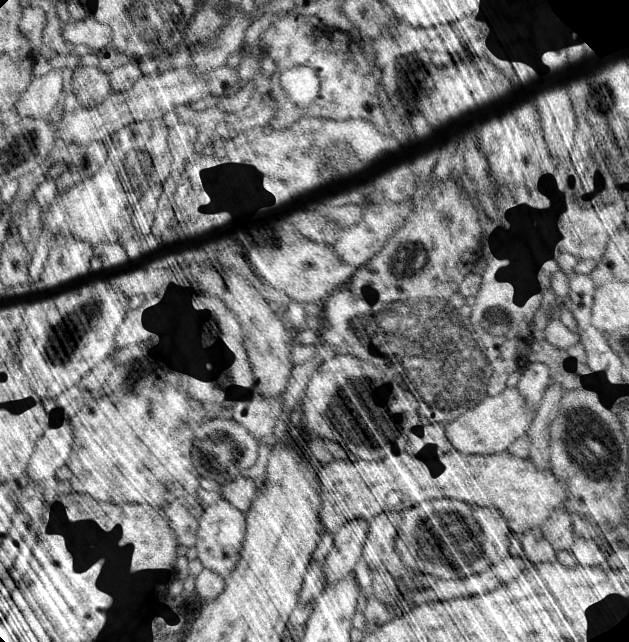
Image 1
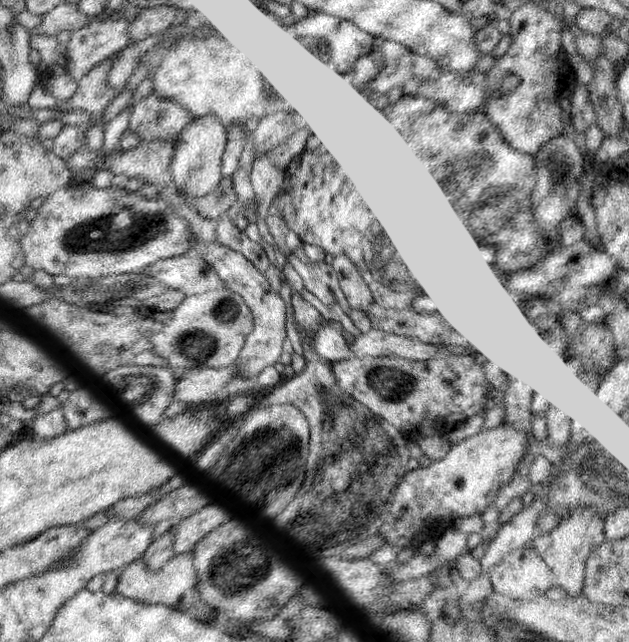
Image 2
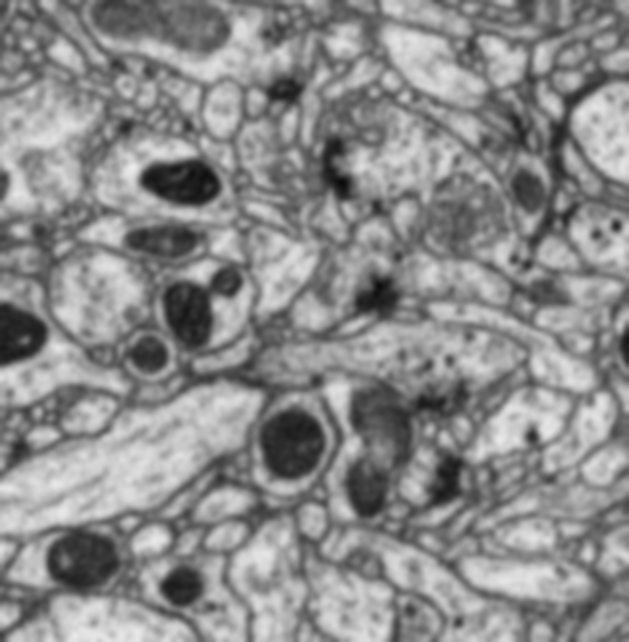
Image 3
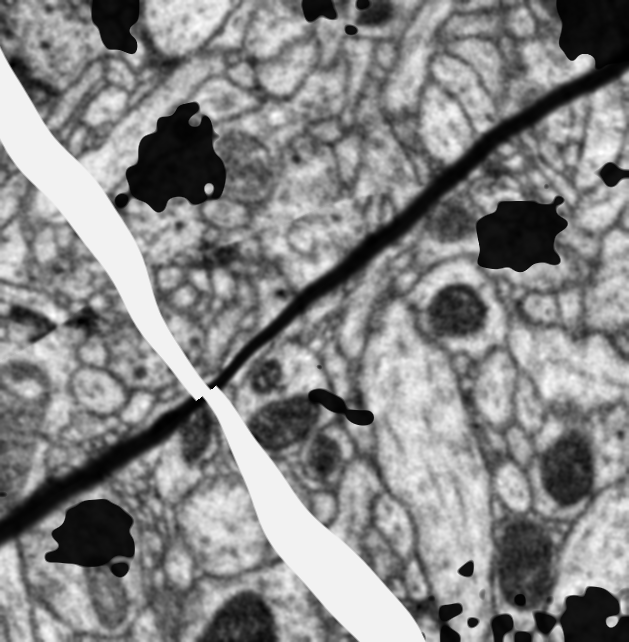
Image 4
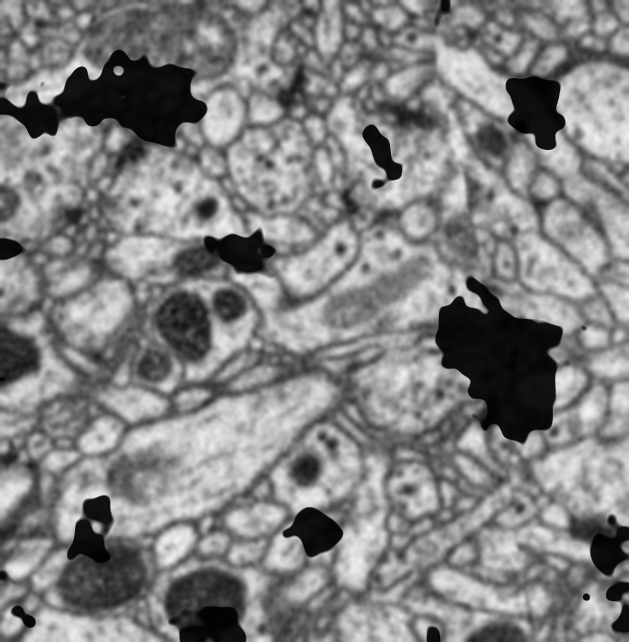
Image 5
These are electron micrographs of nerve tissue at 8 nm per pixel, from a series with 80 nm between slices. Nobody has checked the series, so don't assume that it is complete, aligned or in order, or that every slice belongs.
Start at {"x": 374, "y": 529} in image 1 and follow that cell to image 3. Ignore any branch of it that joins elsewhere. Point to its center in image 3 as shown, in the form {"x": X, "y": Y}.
{"x": 229, "y": 536}

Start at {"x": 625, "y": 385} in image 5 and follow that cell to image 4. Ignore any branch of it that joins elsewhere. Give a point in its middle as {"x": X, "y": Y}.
{"x": 486, "y": 56}

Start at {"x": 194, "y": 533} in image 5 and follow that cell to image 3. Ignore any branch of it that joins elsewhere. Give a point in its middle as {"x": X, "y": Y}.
{"x": 153, "y": 539}

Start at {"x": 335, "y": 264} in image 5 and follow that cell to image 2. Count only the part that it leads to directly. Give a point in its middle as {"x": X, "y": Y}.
{"x": 267, "y": 306}

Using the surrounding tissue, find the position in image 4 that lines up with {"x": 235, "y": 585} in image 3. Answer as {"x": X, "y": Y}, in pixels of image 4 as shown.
{"x": 581, "y": 423}

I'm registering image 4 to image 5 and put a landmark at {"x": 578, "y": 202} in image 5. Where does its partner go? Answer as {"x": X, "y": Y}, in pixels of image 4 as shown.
{"x": 259, "y": 51}

